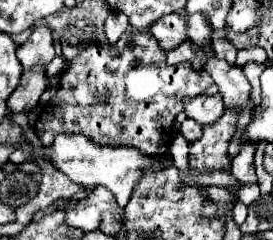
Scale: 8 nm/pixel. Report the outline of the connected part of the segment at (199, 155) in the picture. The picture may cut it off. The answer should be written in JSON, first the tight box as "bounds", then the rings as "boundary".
{"bounds":[190,108,240,174],"boundary":[[[226,108],[224,114],[214,122],[202,128],[202,138],[198,138],[196,142],[190,144],[190,168],[194,168],[197,174],[204,172],[212,172],[212,170],[228,170],[228,144],[236,132],[236,124],[238,124],[240,112],[236,108]]]}

